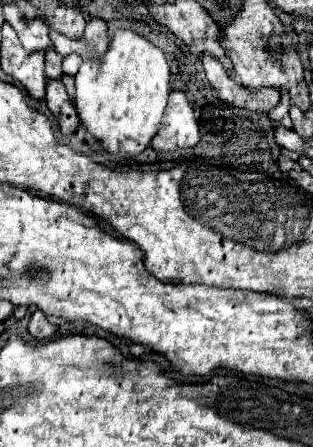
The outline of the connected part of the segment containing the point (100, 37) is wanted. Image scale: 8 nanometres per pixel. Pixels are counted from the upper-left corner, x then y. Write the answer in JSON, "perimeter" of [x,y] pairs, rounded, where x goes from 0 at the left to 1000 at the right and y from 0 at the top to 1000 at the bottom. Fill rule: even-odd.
{"perimeter":[[[291,40],[278,49],[278,63],[272,63],[265,81],[246,85],[246,89],[208,85],[201,76],[188,76],[182,67],[169,67],[157,58],[157,85],[169,89],[176,112],[201,125],[214,125],[227,116],[246,116],[265,130],[304,130],[304,121],[329,121],[329,112],[342,112],[342,94],[348,94],[342,49],[323,45],[323,40]]]}

